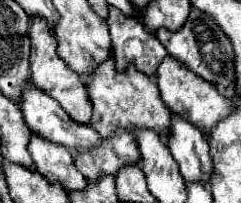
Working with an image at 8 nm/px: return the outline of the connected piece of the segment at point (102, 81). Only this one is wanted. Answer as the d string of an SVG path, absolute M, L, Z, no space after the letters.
M114 60L104 62L98 66L98 70L92 76L84 78L92 106L94 106L94 116L90 126L100 132L100 136L112 136L116 128L124 128L126 132L138 130L156 130L160 136L164 134L164 128L168 128L168 116L170 110L160 98L158 84L148 78L146 74L138 72L136 68L128 66L126 72L116 72L114 70Z

